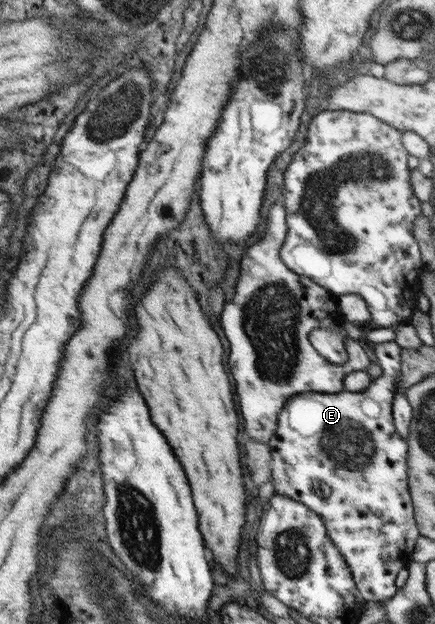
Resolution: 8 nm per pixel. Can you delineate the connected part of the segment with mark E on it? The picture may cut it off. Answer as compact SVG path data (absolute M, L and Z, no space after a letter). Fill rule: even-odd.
M395 342L374 344L376 364L382 372L363 391L303 392L303 397L291 397L278 415L274 434L266 442L273 459L273 479L270 482L274 493L302 502L321 517L327 537L334 542L350 568L358 594L367 601L386 601L394 595L395 575L409 563L407 557L419 537L417 523L413 521L414 508L409 490L409 464L406 461L409 446L395 433L391 419L391 395L395 377L400 373L401 350ZM373 387L379 391L379 397L375 399L371 397Z

